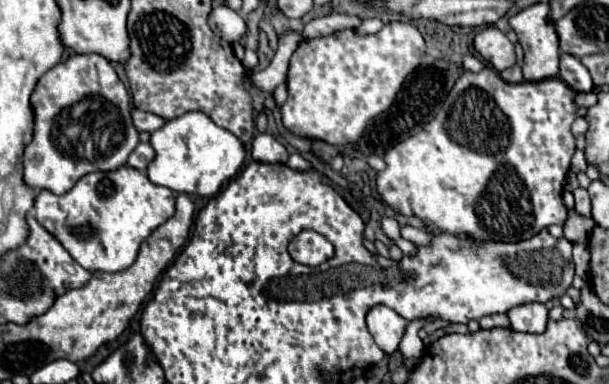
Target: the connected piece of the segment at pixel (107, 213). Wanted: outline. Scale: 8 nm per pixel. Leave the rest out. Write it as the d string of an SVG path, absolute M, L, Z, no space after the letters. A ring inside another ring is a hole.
M124 165L108 173L88 173L64 195L40 191L32 213L84 269L114 273L128 269L136 261L142 241L174 215L174 199L174 191L150 183L138 169Z

